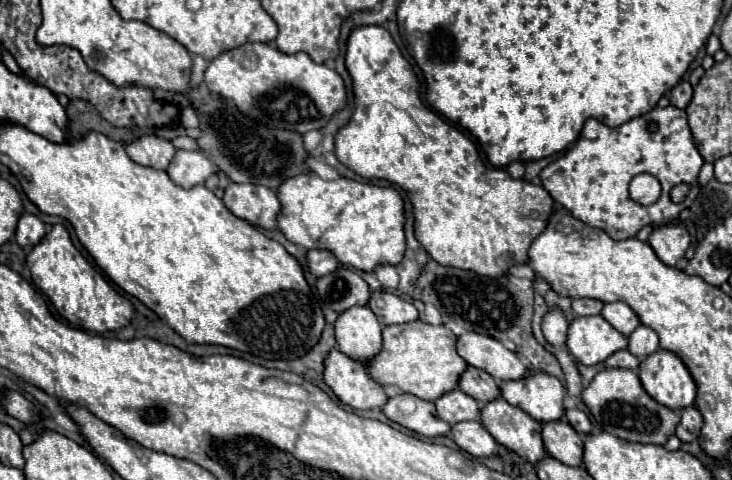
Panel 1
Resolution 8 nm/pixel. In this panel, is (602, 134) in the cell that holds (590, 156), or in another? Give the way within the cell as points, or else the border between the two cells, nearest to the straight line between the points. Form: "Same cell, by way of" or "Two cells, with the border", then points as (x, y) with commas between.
Same cell, by way of (604, 142)

